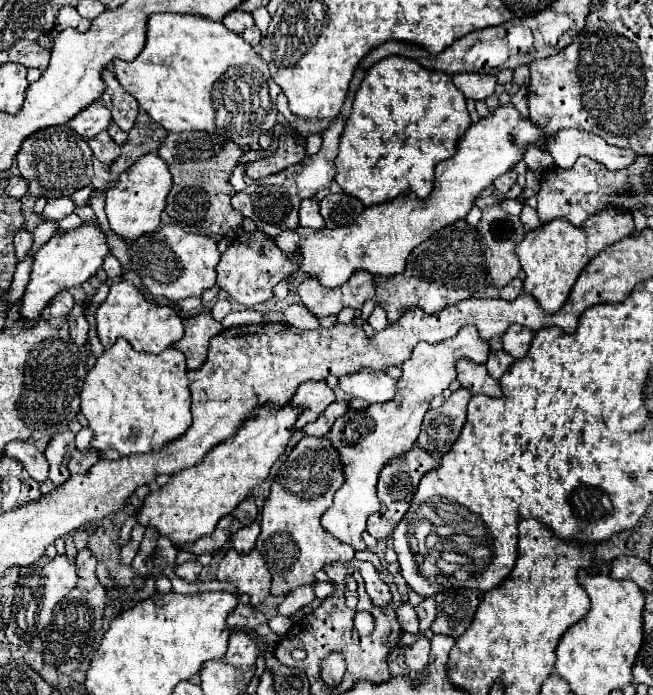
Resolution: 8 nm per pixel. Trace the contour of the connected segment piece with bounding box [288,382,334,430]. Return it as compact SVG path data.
M304 382L288 402L292 408L300 408L300 418L296 420L294 428L300 430L308 422L314 422L328 404L334 402L334 392L326 386L326 382Z

